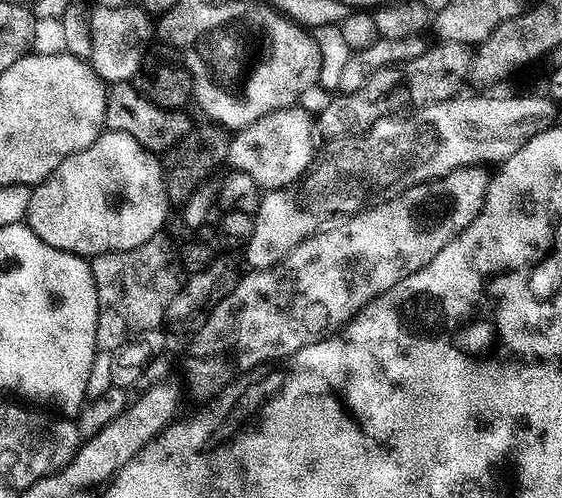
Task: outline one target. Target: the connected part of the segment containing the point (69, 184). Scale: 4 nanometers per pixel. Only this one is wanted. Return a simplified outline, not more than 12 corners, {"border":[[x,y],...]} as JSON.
{"border":[[106,129],[30,191],[40,241],[144,245],[172,204],[163,160]]}

